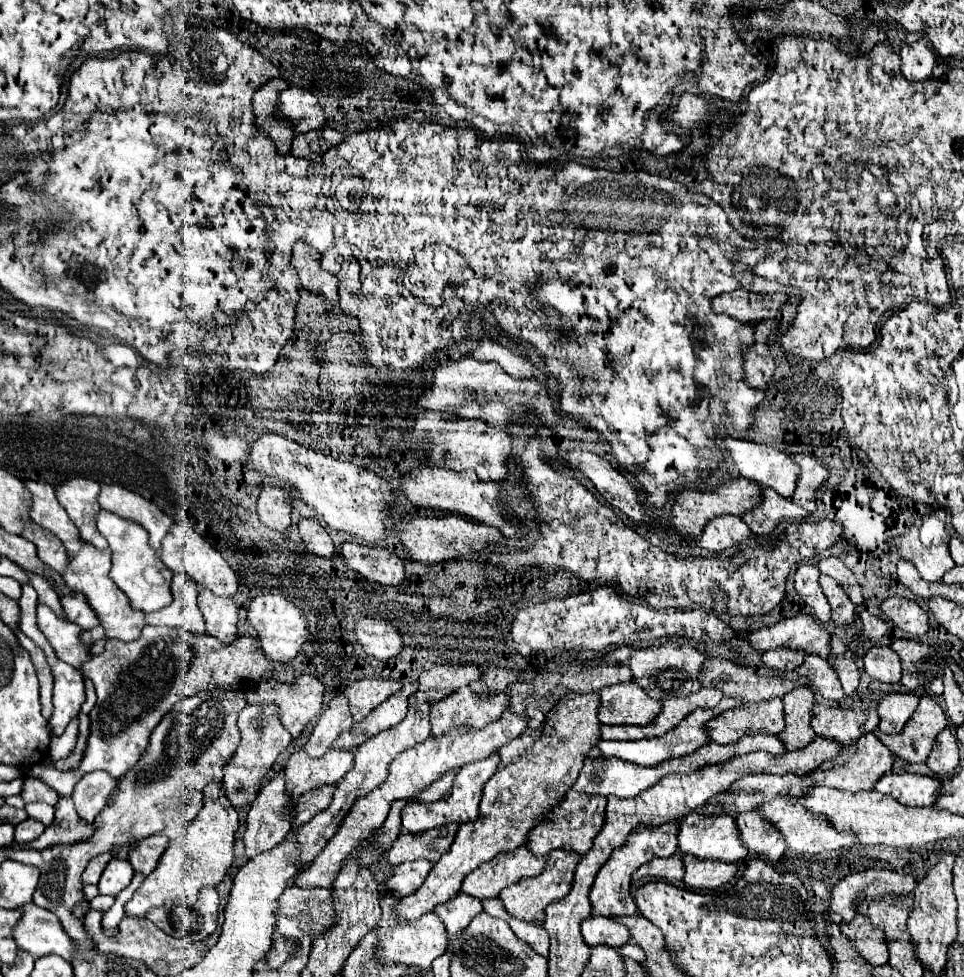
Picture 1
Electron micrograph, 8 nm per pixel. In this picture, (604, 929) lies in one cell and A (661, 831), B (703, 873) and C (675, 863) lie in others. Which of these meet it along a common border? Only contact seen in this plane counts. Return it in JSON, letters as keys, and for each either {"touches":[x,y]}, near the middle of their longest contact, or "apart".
{"A":{"touches":[603,915]},"B":"apart","C":"apart"}

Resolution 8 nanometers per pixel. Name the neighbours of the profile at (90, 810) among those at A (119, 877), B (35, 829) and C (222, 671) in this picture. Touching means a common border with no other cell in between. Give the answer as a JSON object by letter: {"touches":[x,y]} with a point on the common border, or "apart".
{"A":"apart","B":"apart","C":{"touches":[92,771]}}

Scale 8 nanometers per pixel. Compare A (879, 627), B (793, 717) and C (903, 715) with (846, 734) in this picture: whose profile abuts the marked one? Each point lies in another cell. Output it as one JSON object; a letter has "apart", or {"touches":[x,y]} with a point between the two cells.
{"A":"apart","B":{"touches":[810,721]},"C":{"touches":[878,718]}}

